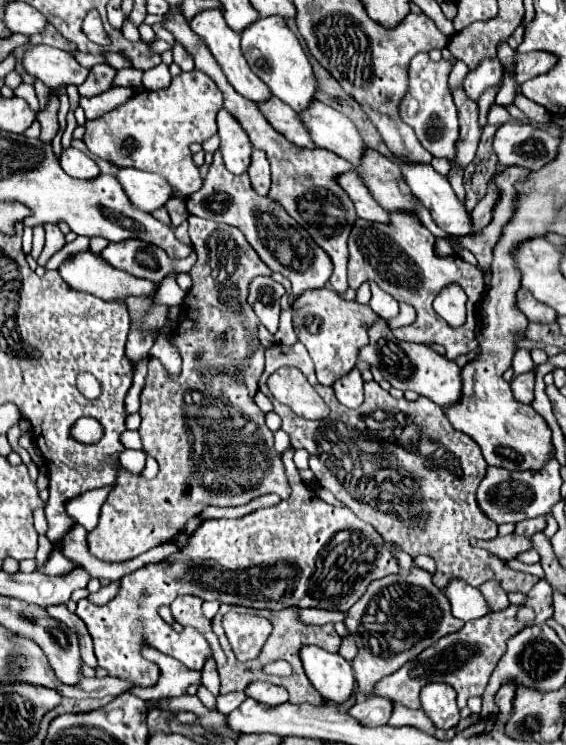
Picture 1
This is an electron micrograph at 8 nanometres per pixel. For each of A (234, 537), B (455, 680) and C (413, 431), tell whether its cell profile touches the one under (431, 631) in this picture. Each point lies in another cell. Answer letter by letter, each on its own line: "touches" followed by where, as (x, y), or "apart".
A: touches (367, 587)
B: touches (416, 656)
C: touches (435, 584)

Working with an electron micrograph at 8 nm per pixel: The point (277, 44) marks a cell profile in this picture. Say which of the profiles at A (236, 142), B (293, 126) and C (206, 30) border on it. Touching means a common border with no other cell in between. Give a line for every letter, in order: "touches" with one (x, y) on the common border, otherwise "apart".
A: apart
B: touches (284, 102)
C: touches (251, 68)

